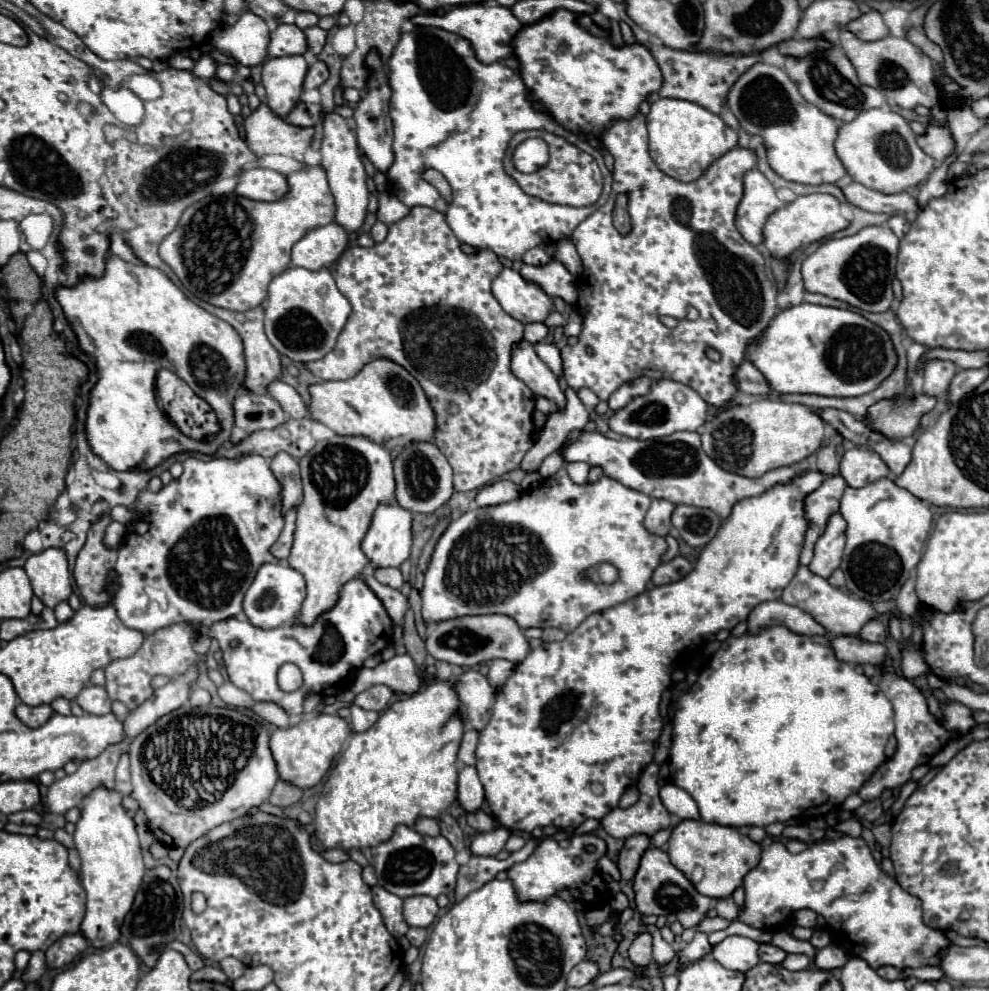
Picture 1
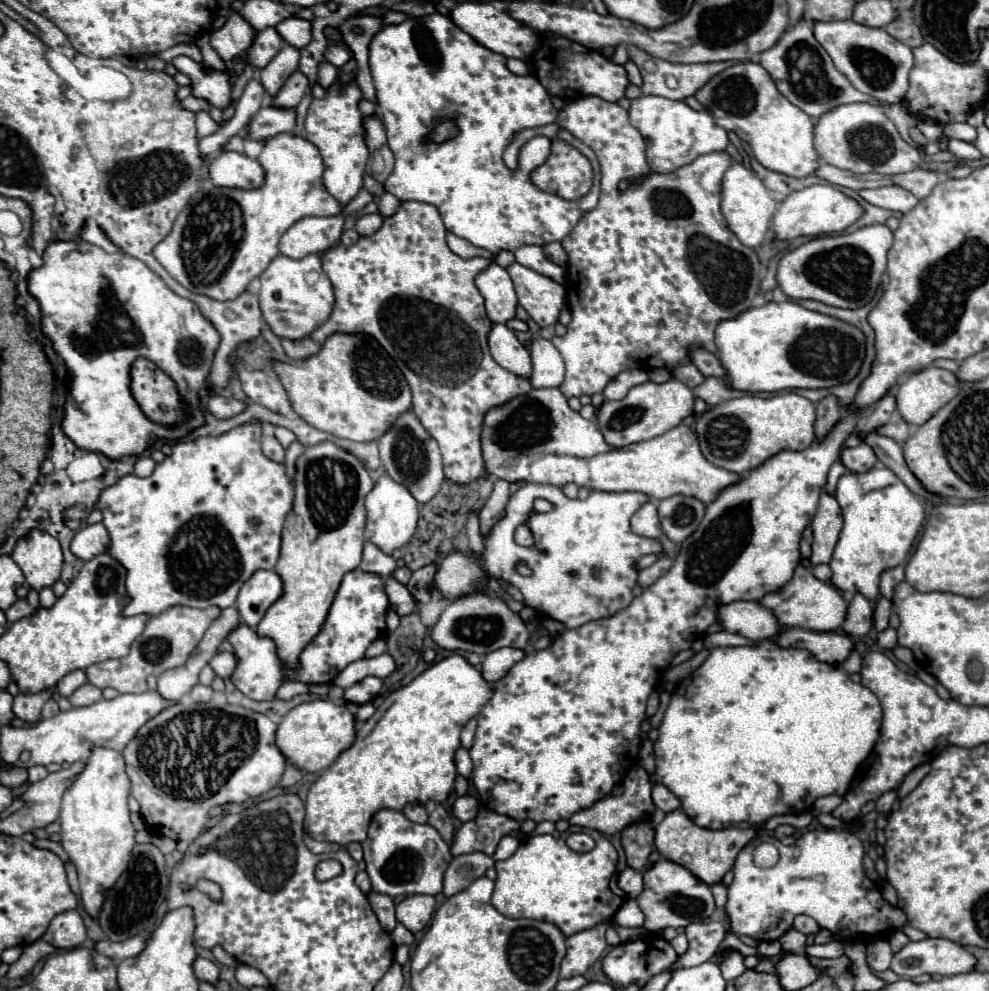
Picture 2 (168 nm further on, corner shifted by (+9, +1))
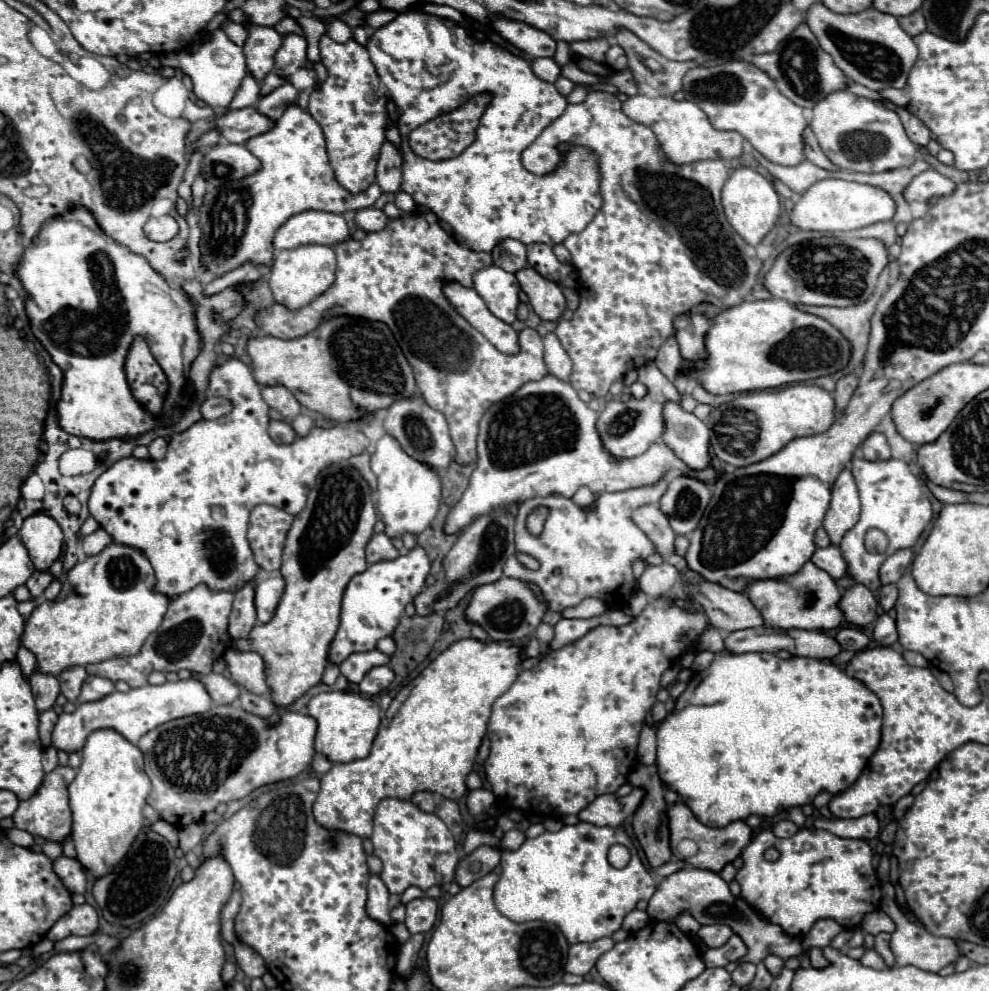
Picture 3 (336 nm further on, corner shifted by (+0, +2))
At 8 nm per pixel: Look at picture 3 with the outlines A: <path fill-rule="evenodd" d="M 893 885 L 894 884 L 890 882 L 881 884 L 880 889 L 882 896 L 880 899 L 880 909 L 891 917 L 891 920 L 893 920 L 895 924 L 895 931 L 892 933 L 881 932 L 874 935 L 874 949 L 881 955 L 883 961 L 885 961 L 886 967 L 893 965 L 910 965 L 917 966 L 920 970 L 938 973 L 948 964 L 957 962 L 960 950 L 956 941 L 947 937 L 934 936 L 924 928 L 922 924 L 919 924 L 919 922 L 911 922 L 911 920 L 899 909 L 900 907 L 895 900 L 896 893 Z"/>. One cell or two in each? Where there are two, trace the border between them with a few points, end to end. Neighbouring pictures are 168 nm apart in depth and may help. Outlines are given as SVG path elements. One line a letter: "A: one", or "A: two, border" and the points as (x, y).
A: two, border (890, 933), (888, 947), (894, 957), (895, 964)

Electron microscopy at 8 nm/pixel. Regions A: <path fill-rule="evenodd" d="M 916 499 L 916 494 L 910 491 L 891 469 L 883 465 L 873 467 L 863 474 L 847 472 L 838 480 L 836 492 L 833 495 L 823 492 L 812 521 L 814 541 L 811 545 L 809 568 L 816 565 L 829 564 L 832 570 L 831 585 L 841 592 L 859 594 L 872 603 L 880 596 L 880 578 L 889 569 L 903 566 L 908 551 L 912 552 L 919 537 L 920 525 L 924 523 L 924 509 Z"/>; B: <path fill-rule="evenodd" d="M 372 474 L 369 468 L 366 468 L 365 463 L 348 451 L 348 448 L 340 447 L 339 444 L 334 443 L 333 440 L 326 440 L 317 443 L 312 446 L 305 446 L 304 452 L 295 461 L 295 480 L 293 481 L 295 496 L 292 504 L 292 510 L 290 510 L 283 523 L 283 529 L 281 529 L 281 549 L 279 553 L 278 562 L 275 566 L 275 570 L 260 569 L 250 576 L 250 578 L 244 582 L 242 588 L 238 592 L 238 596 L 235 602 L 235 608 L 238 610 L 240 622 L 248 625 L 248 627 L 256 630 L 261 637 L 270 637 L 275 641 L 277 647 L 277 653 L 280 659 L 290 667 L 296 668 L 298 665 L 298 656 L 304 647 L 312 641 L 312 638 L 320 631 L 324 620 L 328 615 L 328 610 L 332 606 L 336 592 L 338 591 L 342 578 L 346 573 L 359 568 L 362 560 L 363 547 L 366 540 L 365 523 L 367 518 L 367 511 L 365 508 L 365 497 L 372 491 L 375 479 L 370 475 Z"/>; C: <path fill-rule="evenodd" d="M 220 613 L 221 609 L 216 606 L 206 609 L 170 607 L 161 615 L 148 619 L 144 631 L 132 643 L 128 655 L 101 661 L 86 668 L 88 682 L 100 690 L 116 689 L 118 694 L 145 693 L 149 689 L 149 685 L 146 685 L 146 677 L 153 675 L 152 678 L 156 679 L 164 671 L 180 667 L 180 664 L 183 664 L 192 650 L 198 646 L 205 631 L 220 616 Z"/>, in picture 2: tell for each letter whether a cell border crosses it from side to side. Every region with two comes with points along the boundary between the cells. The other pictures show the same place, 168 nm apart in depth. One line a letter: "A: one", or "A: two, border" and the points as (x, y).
A: two, border (833, 496), (840, 510), (842, 525), (829, 564)
B: two, border (275, 570), (283, 583), (283, 593), (265, 611), (257, 627), (254, 629)
C: one

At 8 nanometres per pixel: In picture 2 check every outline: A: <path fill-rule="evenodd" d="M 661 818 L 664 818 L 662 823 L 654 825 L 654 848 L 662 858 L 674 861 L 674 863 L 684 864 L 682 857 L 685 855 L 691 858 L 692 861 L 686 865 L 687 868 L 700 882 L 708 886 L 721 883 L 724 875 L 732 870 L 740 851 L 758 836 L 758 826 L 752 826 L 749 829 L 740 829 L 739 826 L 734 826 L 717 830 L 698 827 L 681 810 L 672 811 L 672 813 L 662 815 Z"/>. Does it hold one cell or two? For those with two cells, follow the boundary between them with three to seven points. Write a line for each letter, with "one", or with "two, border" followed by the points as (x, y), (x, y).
A: one

